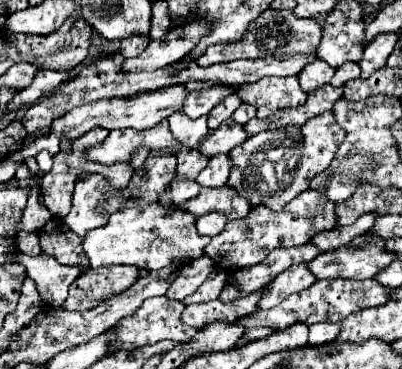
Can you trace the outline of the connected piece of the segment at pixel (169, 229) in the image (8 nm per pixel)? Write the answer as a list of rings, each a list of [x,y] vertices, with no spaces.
[[[128,200],[126,206],[112,214],[108,224],[96,230],[90,230],[84,236],[84,252],[90,258],[92,268],[112,266],[112,264],[130,264],[144,270],[160,270],[162,266],[170,266],[174,262],[188,264],[204,256],[204,246],[210,242],[208,236],[200,236],[194,226],[194,218],[182,210],[168,210],[158,202],[142,202]]]

